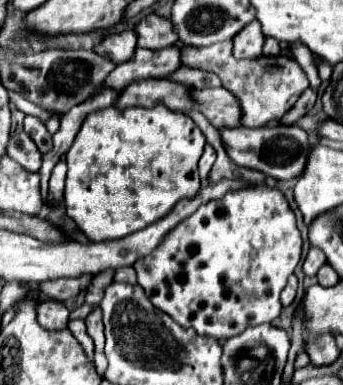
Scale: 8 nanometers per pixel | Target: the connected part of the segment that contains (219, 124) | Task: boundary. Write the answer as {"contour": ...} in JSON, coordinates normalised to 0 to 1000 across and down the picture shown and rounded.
{"contour":[[[647,223],[624,231],[560,231],[557,244],[569,249],[569,265],[580,265],[580,286],[627,332],[644,338],[703,327],[703,275],[685,244]]]}

